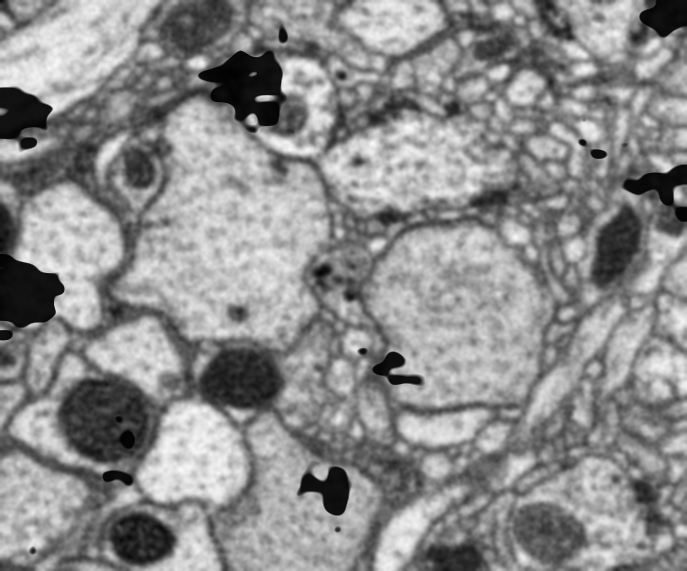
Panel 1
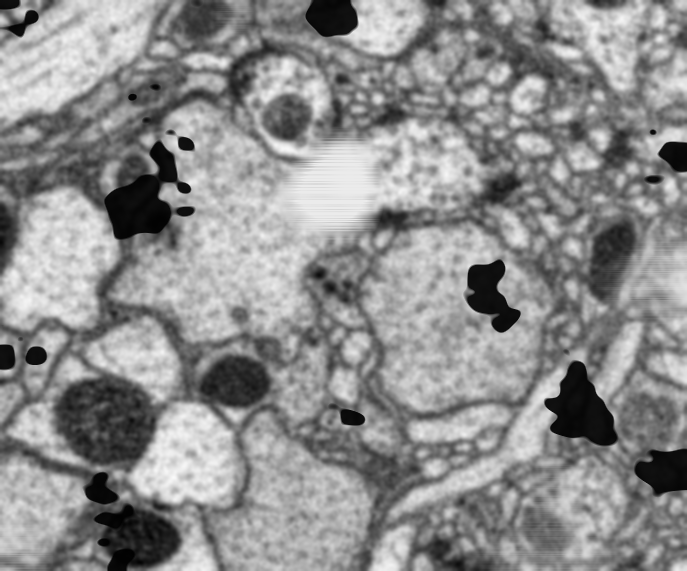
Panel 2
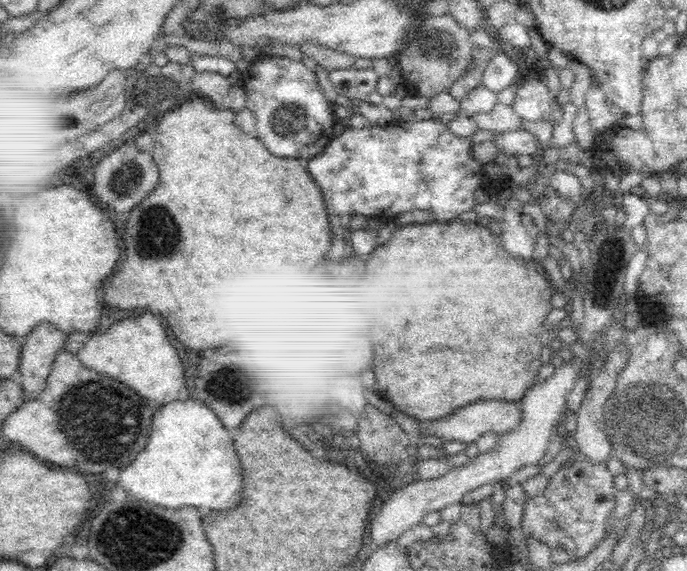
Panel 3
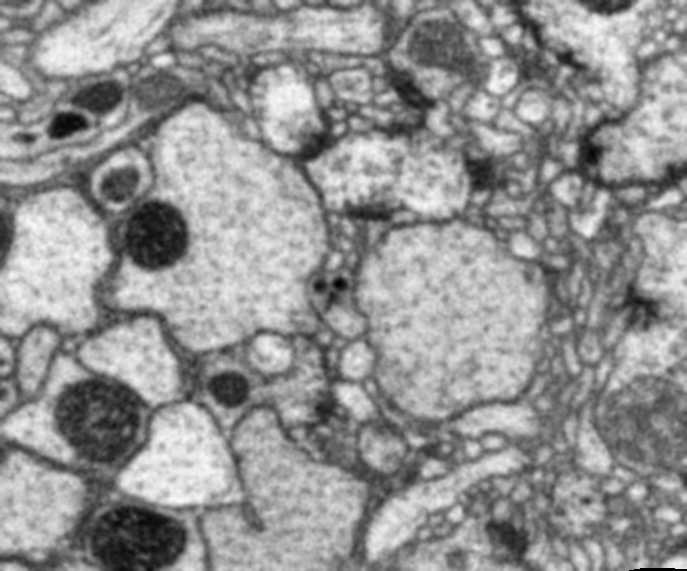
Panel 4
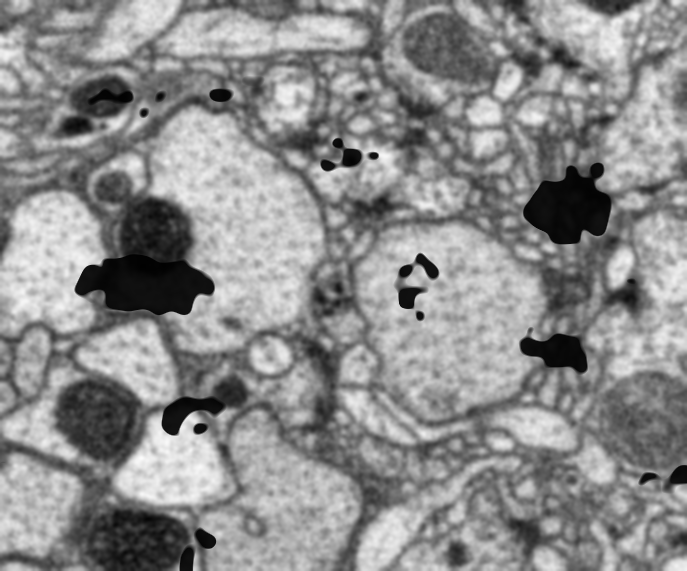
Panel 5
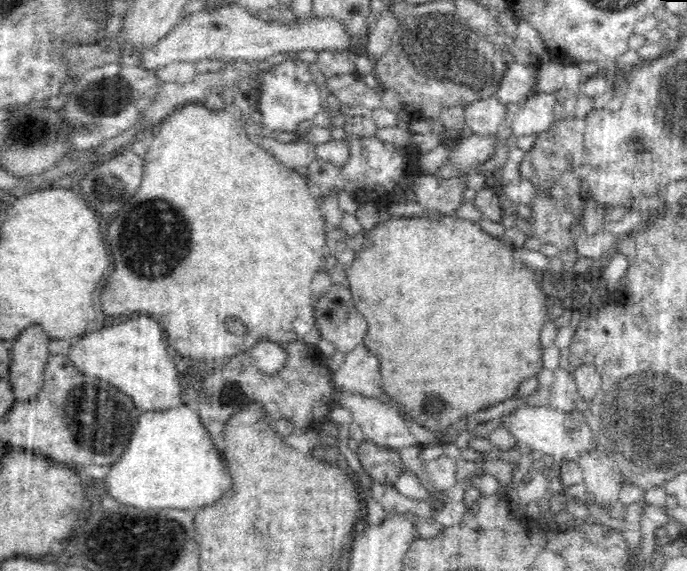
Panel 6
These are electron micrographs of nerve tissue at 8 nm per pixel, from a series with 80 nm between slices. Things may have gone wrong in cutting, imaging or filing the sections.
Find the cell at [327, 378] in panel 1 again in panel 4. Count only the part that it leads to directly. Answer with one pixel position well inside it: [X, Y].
[348, 396]

